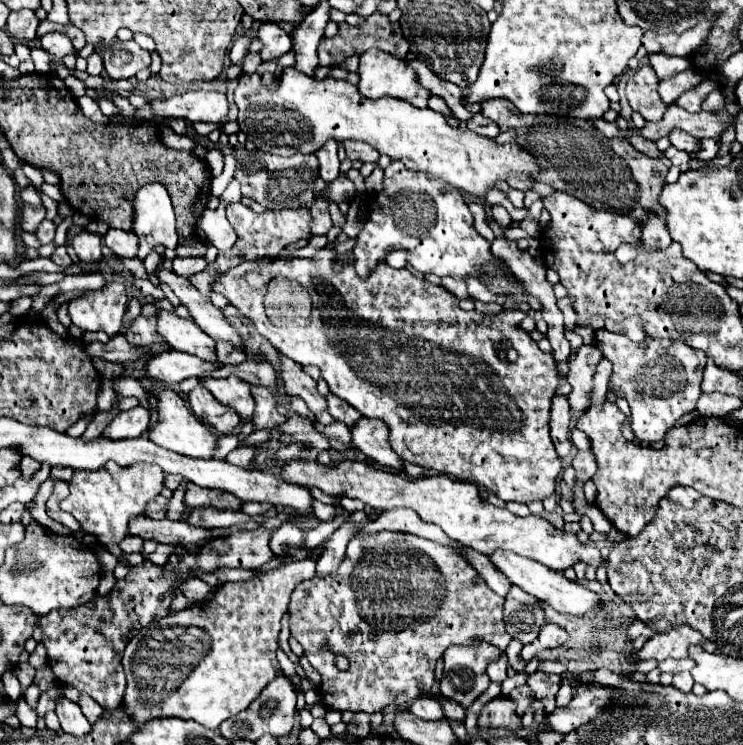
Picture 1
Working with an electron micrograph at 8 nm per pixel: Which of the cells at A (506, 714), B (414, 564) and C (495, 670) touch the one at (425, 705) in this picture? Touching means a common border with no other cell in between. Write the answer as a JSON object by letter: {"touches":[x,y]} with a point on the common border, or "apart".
{"A":"apart","B":{"touches":[415,699]},"C":"apart"}

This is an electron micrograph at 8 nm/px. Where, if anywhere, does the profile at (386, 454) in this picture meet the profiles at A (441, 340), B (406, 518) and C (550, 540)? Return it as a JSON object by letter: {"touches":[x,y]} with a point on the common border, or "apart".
{"A":{"touches":[387,436]},"B":"apart","C":{"touches":[384,467]}}

